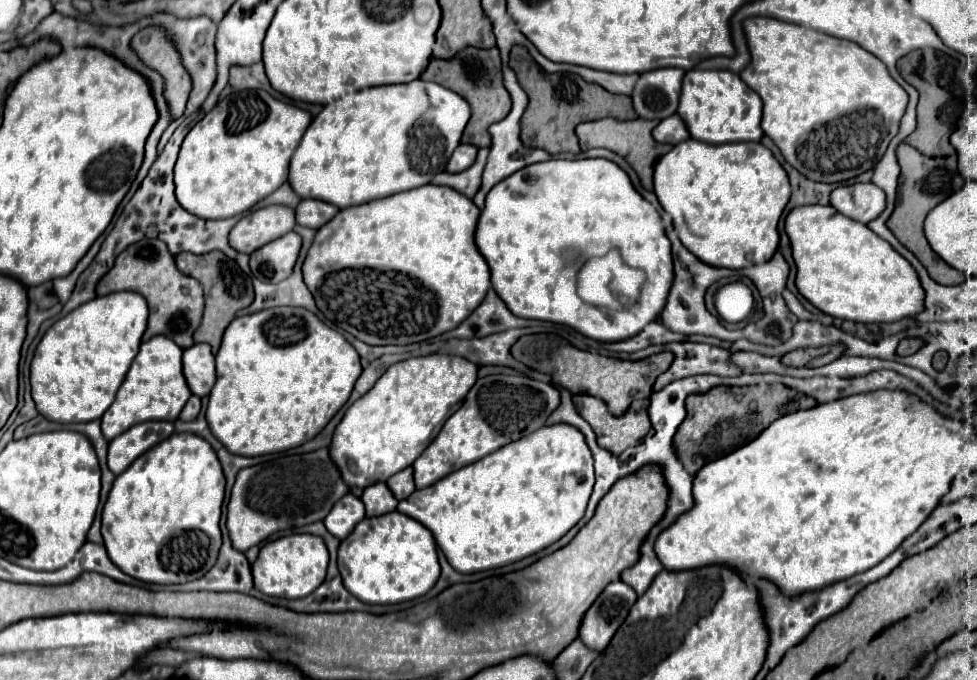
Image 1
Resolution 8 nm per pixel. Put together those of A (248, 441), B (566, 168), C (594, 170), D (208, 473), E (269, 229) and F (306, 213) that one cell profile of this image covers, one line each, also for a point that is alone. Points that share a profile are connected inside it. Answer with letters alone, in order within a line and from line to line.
A
B C
D
E
F

